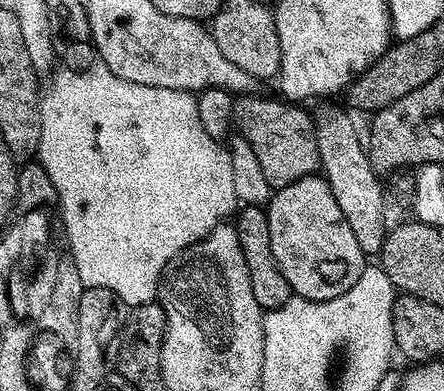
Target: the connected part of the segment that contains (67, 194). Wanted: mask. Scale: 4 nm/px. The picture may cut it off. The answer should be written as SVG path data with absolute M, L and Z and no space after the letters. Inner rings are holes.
M94 63L87 69L74 69L71 67L55 68L49 74L48 80L45 82L44 88L40 93L40 100L38 106L40 107L40 143L38 144L38 152L36 154L36 161L40 168L48 171L48 177L51 180L52 187L55 188L55 195L57 197L56 207L62 212L62 225L66 228L66 241L70 244L70 257L74 263L77 271L79 271L80 279L82 280L85 288L91 289L92 287L104 287L108 291L112 291L118 296L119 301L123 306L133 307L135 305L146 305L149 301L155 300L158 296L158 283L162 279L162 273L166 269L166 265L173 259L181 249L188 248L192 243L199 241L201 237L207 237L217 225L223 224L227 220L226 217L235 212L236 200L232 187L232 159L230 158L230 150L219 138L208 135L208 131L204 131L204 126L200 124L200 111L198 110L198 98L193 92L185 89L169 89L168 87L148 87L144 83L128 83L128 79L120 79L116 75L112 75L112 71L108 71L108 67L101 63Z

